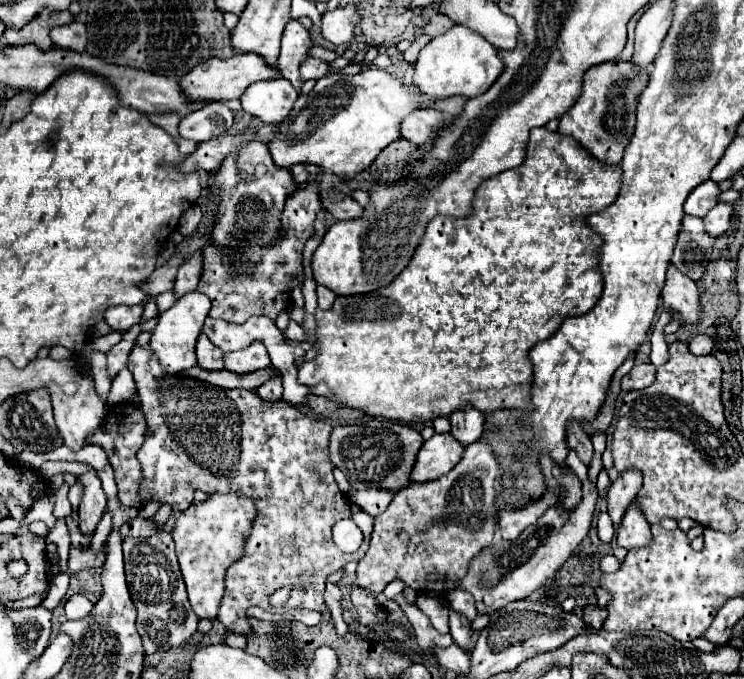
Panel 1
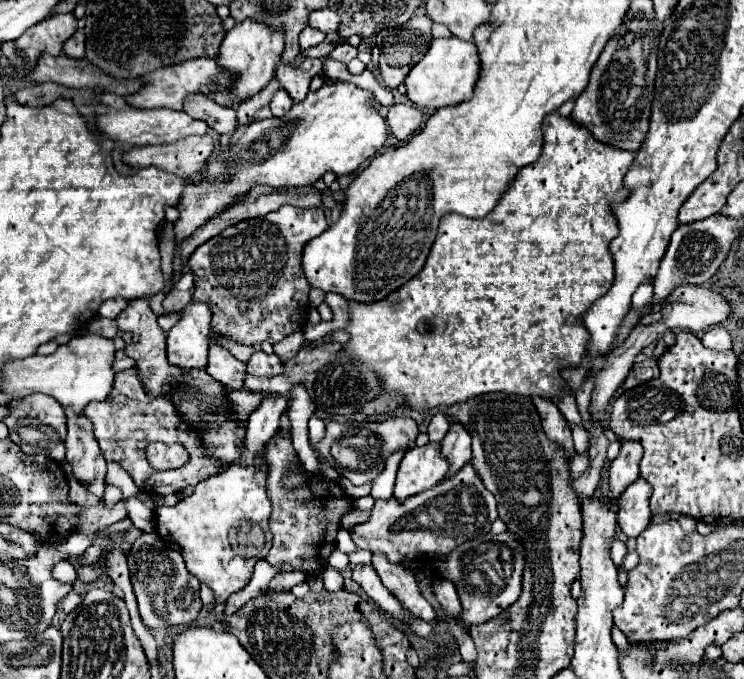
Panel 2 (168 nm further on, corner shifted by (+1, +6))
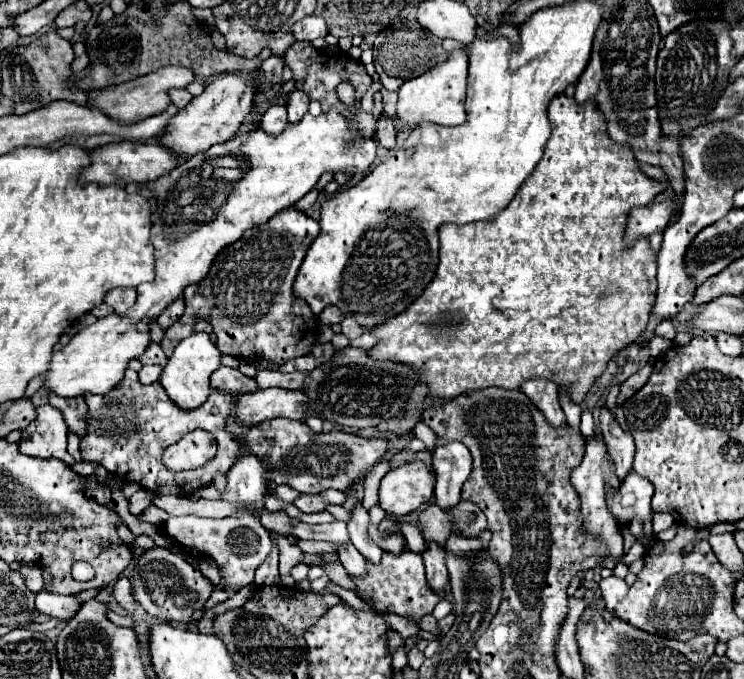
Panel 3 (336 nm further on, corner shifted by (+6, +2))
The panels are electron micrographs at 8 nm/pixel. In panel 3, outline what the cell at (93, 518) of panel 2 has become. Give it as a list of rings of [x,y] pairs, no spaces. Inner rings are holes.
[[[142,488],[139,492],[135,492],[135,494],[131,496],[131,500],[129,500],[129,510],[137,516],[137,514],[141,514],[145,508],[151,506],[154,498],[155,493]]]

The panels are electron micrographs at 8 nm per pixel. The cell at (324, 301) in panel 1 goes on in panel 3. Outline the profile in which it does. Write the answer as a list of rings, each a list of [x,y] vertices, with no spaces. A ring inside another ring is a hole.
[[[349,316],[341,322],[341,332],[349,338],[349,340],[353,340],[353,338],[357,338],[357,336],[361,336],[363,332],[365,332],[365,328],[361,328],[355,320],[349,320]]]

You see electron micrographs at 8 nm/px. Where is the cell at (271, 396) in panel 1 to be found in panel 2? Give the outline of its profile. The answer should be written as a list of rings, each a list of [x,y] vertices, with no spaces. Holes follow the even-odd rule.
[[[284,394],[266,396],[250,414],[246,424],[246,456],[242,456],[238,464],[230,464],[222,472],[202,480],[194,494],[182,498],[176,506],[158,506],[154,510],[156,532],[162,538],[170,534],[186,562],[186,568],[214,592],[216,604],[224,604],[232,592],[242,590],[250,582],[256,560],[264,558],[270,550],[266,468],[254,460],[254,452],[262,452],[262,444],[274,436],[286,406],[288,402]]]

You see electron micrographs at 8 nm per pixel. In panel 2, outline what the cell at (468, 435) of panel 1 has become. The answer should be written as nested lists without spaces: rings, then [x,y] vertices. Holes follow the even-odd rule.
[[[454,422],[440,444],[442,454],[450,460],[448,472],[458,472],[458,468],[462,468],[462,464],[466,464],[466,460],[472,458],[470,444],[472,444],[472,438],[468,430],[460,422]]]

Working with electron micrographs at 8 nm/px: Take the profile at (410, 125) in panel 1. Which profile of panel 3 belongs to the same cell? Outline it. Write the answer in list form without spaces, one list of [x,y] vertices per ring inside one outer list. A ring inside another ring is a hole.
[[[379,118],[377,120],[377,126],[375,126],[375,140],[383,146],[383,148],[387,148],[387,150],[391,150],[391,148],[395,148],[395,142],[397,142],[397,128],[395,128],[395,124],[393,124],[393,120],[391,118]]]

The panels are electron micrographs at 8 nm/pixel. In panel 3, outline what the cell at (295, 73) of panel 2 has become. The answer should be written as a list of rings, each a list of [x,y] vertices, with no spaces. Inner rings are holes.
[[[293,90],[291,94],[289,94],[289,102],[287,102],[287,112],[289,112],[289,122],[291,124],[297,124],[301,118],[303,118],[303,114],[307,112],[307,108],[309,108],[309,96],[305,94],[305,92],[299,92],[299,90]]]

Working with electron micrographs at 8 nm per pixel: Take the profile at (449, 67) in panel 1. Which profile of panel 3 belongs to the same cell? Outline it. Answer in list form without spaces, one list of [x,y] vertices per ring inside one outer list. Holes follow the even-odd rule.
[[[453,50],[449,60],[431,68],[419,78],[407,80],[399,88],[397,118],[407,126],[419,126],[421,122],[433,122],[441,126],[457,126],[465,120],[465,88],[467,88],[469,58],[463,50]]]

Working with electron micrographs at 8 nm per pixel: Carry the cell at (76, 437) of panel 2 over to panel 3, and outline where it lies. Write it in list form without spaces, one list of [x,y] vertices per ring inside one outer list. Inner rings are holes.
[[[49,392],[49,404],[51,404],[53,408],[57,408],[57,410],[63,414],[65,424],[67,424],[79,438],[83,438],[83,434],[85,434],[83,414],[87,412],[85,398],[83,398],[83,396],[77,396],[77,398],[61,398],[61,396]]]

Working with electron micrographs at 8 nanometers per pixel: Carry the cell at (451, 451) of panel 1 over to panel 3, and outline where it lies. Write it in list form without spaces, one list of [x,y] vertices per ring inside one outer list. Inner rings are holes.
[[[409,462],[391,470],[379,486],[379,506],[389,518],[415,512],[433,496],[435,476],[423,462]]]

